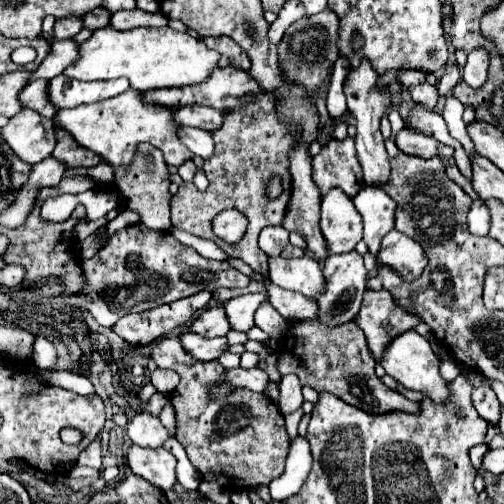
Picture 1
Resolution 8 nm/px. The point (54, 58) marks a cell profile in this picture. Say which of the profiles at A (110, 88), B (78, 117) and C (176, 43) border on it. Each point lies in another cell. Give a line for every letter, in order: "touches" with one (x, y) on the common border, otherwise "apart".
A: touches (55, 75)
B: apart
C: touches (73, 61)

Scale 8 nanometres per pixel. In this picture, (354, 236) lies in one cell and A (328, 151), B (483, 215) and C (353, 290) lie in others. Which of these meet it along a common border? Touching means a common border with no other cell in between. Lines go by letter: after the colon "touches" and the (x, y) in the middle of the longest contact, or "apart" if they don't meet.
A: touches (339, 190)
B: apart
C: touches (342, 252)

